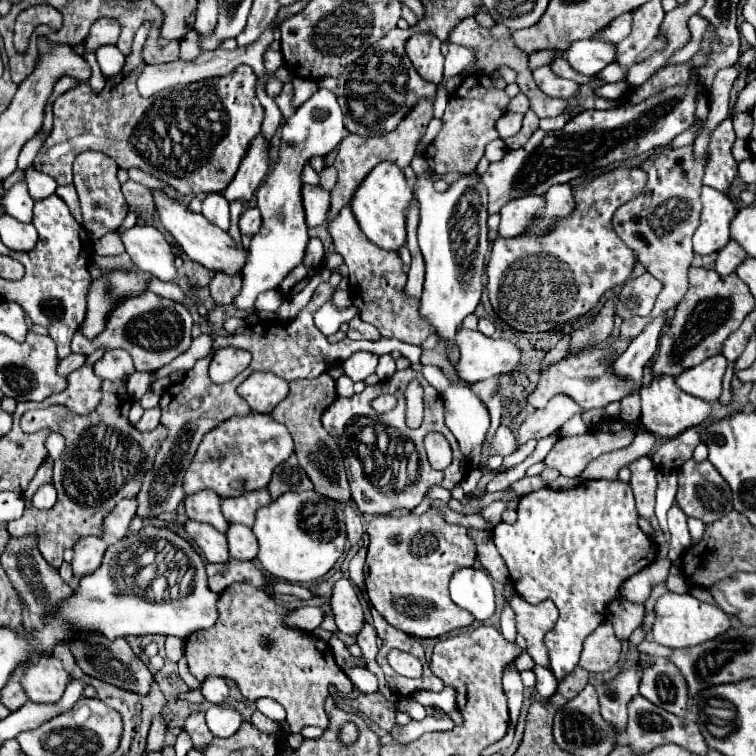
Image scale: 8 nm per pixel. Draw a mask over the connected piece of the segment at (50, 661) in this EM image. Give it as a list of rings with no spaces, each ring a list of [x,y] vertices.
[[[42,657],[20,677],[22,689],[32,703],[56,703],[60,701],[70,675],[62,669],[56,657]]]

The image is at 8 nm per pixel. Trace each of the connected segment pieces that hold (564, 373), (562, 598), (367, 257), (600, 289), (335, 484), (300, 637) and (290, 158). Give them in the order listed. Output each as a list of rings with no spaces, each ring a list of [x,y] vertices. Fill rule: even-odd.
[[[614,337],[608,345],[598,345],[598,347],[592,347],[592,349],[584,349],[584,351],[580,351],[576,355],[570,355],[570,357],[562,359],[562,361],[544,365],[540,369],[538,387],[528,397],[528,403],[534,405],[536,409],[542,409],[542,407],[548,405],[548,401],[556,393],[562,393],[562,395],[568,395],[570,399],[574,399],[582,407],[582,411],[588,411],[588,409],[594,409],[594,407],[606,407],[608,403],[622,401],[624,397],[628,397],[630,393],[636,391],[636,383],[630,381],[630,379],[618,377],[612,371],[612,367],[608,365],[608,361],[620,357],[628,349],[630,343],[632,343],[632,339],[620,341],[618,337]],[[604,361],[606,361],[606,365],[604,365]]]
[[[582,481],[580,485],[562,491],[544,487],[524,495],[516,511],[518,519],[514,523],[498,523],[494,527],[492,541],[508,567],[516,593],[530,605],[550,599],[560,611],[558,623],[544,635],[552,673],[560,681],[578,665],[584,639],[606,619],[606,609],[610,601],[620,597],[622,583],[656,559],[658,545],[638,527],[632,489],[622,481]]]
[[[350,207],[346,211],[340,211],[336,221],[328,225],[328,231],[334,239],[336,253],[344,257],[344,263],[350,269],[350,297],[352,305],[360,311],[360,319],[374,325],[382,337],[394,337],[410,345],[420,345],[428,335],[428,321],[420,321],[416,309],[420,307],[420,301],[414,297],[408,297],[404,293],[406,275],[402,271],[402,261],[398,253],[388,253],[384,249],[376,249],[368,237],[358,227],[358,221]]]
[[[614,169],[612,173],[604,173],[596,179],[582,183],[580,187],[574,187],[576,213],[568,221],[564,221],[564,225],[556,225],[556,229],[552,229],[548,237],[498,237],[492,247],[490,261],[486,265],[486,287],[490,293],[490,303],[498,317],[506,321],[512,329],[522,333],[550,331],[560,323],[588,313],[592,307],[596,307],[596,303],[606,291],[626,283],[636,265],[636,257],[632,249],[628,249],[624,241],[620,241],[620,237],[616,235],[612,227],[612,215],[620,205],[624,205],[626,201],[636,197],[640,189],[644,189],[644,181],[646,173],[642,169]]]
[[[322,373],[316,379],[294,379],[290,381],[290,395],[272,411],[272,419],[286,425],[294,443],[296,443],[296,457],[314,483],[314,489],[330,497],[338,503],[350,501],[350,485],[346,479],[344,459],[340,453],[340,447],[332,439],[332,435],[322,427],[322,413],[328,409],[328,405],[336,399],[336,387],[334,379],[328,373]]]
[[[248,583],[228,585],[228,589],[220,593],[216,607],[218,621],[210,629],[186,637],[184,657],[190,673],[196,679],[204,679],[206,675],[232,679],[240,685],[240,693],[248,701],[260,697],[278,701],[288,713],[286,723],[290,725],[290,733],[300,733],[308,725],[326,727],[324,701],[328,687],[332,685],[348,693],[354,689],[352,681],[336,665],[330,645],[300,627],[284,625],[284,615],[292,609],[276,603],[264,591],[252,589]],[[262,639],[266,639],[266,645],[262,645]]]
[[[318,89],[282,127],[278,161],[256,193],[256,207],[262,215],[262,227],[252,237],[248,261],[242,273],[242,291],[234,305],[240,309],[254,307],[258,293],[278,289],[280,281],[304,259],[308,245],[308,227],[302,207],[302,169],[312,157],[326,157],[348,135],[342,123],[342,109],[336,95],[328,89]]]

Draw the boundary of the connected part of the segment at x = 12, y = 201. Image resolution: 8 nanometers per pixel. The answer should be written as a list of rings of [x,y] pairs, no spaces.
[[[20,179],[16,181],[2,197],[2,203],[4,203],[4,209],[8,215],[12,215],[14,219],[22,221],[22,223],[30,223],[32,219],[32,197],[28,193],[28,187],[26,187],[26,179]]]

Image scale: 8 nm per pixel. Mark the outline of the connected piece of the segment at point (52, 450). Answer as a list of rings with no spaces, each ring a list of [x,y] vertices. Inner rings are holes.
[[[50,433],[48,439],[46,439],[46,443],[44,443],[44,447],[48,449],[48,457],[56,459],[64,451],[64,439],[58,437],[58,433]]]

